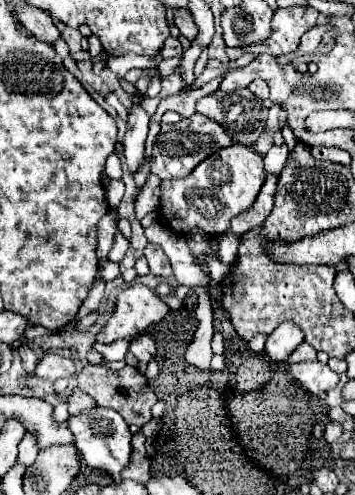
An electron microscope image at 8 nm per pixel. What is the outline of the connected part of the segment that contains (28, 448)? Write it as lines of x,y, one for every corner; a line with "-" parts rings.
27,433
27,437
23,437
23,441
19,443
19,457
17,457
17,461
23,461
23,465
29,467
35,461
35,457
37,457
39,451
41,449
37,447
35,433

